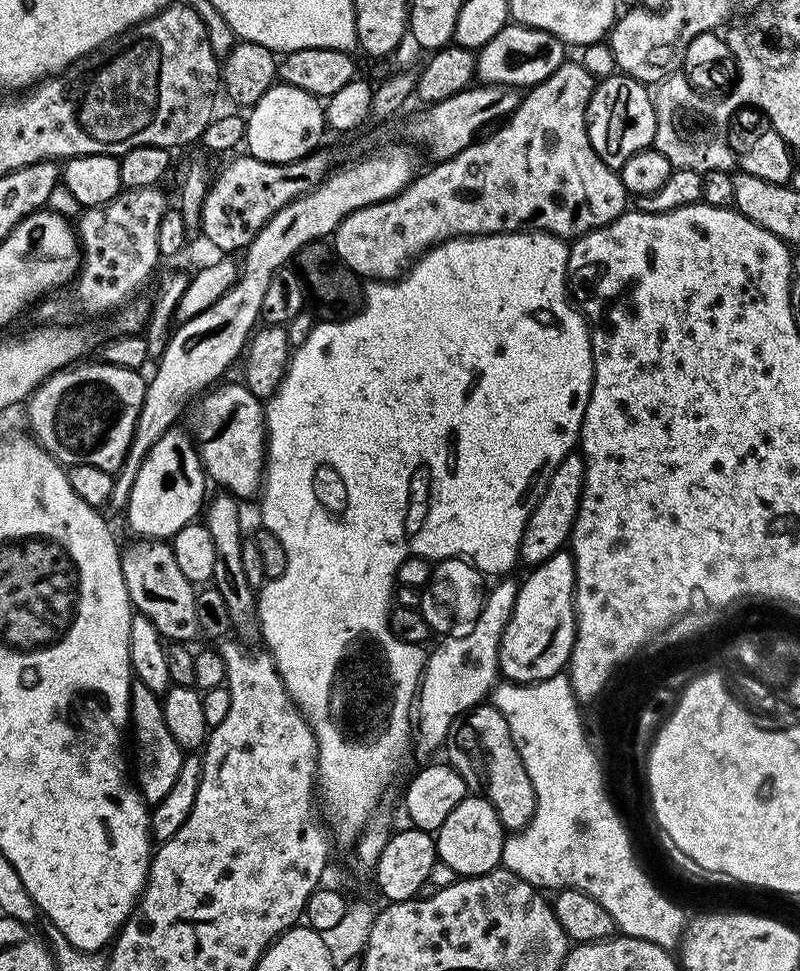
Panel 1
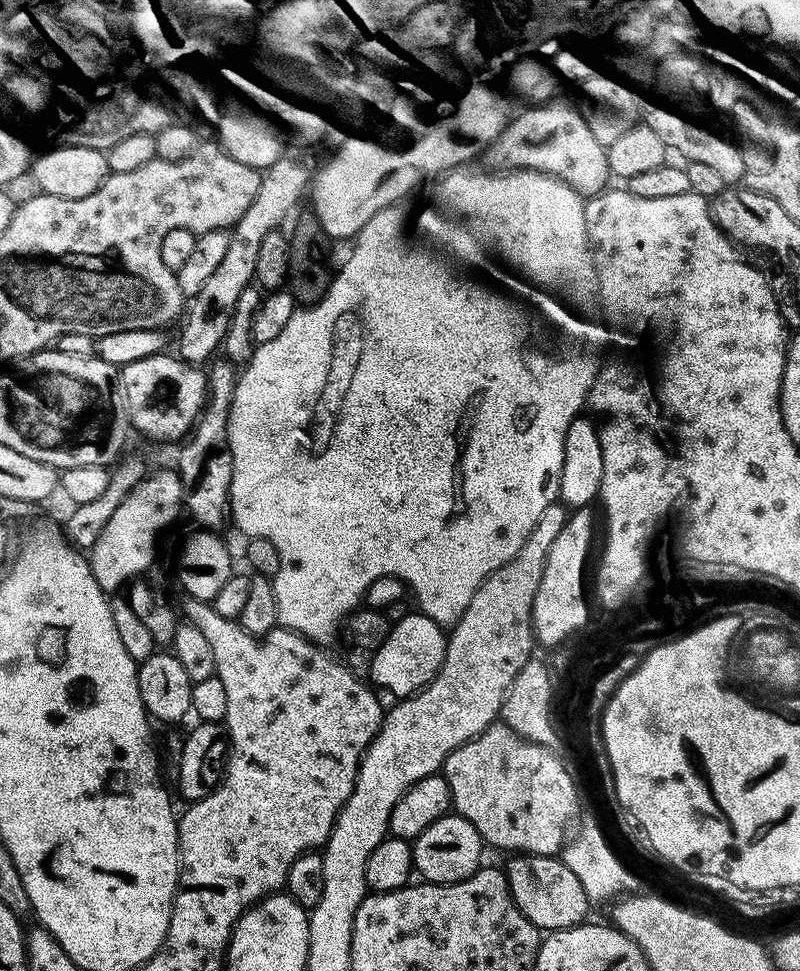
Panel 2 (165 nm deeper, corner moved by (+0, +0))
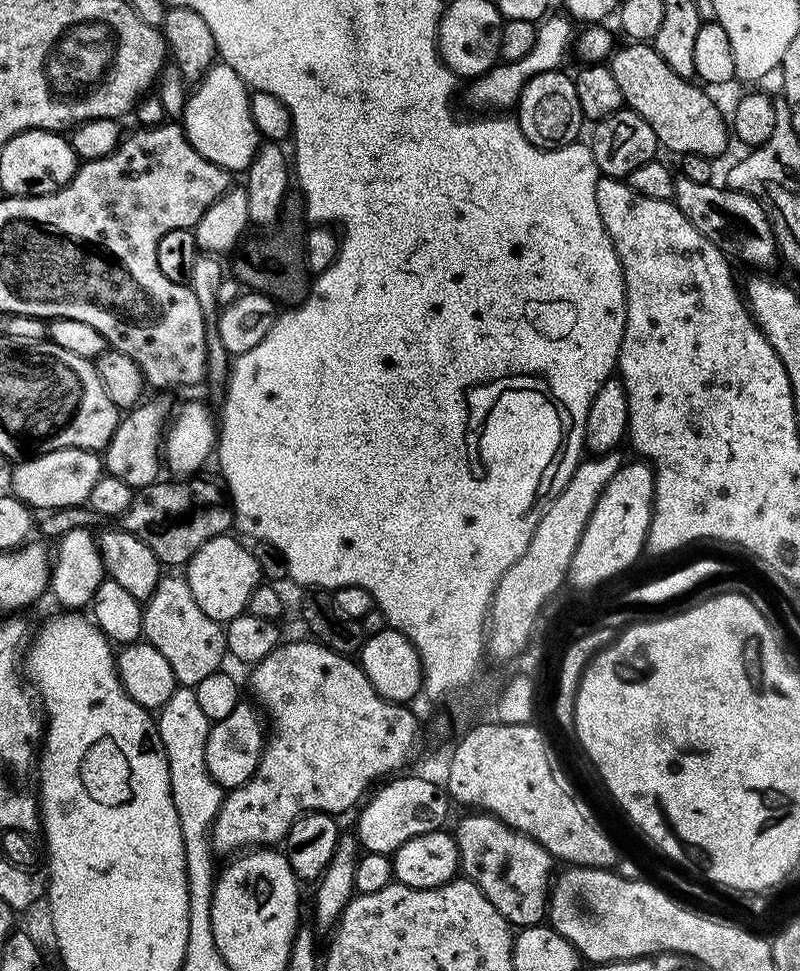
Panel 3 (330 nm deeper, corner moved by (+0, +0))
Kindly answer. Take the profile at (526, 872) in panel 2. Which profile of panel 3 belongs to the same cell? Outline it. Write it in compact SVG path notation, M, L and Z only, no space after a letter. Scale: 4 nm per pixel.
M479 810L469 811L456 824L454 837L460 855L459 871L480 885L482 894L494 902L508 923L517 929L539 925L545 919L553 879L554 858L536 840L510 828L497 816Z

